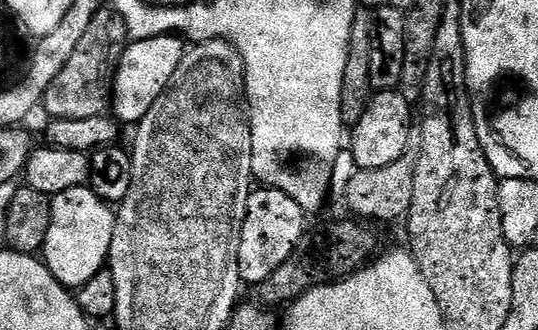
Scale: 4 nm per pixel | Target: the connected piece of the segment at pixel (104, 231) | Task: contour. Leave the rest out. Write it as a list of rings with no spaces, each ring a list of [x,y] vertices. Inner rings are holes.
[[[89,186],[66,189],[53,196],[50,212],[52,221],[49,222],[42,257],[58,283],[67,290],[76,291],[105,268],[117,216]]]

